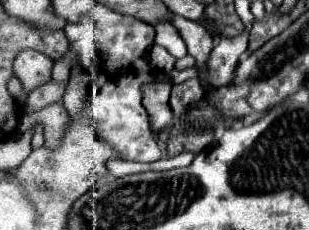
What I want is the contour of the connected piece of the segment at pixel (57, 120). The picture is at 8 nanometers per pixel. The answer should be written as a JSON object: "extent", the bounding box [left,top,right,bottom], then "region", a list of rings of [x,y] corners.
{"extent":[19,103,69,149],"region":[[[53,103],[43,107],[41,111],[26,114],[20,121],[19,131],[24,133],[31,129],[35,124],[43,125],[43,137],[45,137],[45,147],[47,149],[57,149],[59,141],[63,139],[63,133],[67,131],[69,125],[69,115],[63,107],[63,103]]]}

